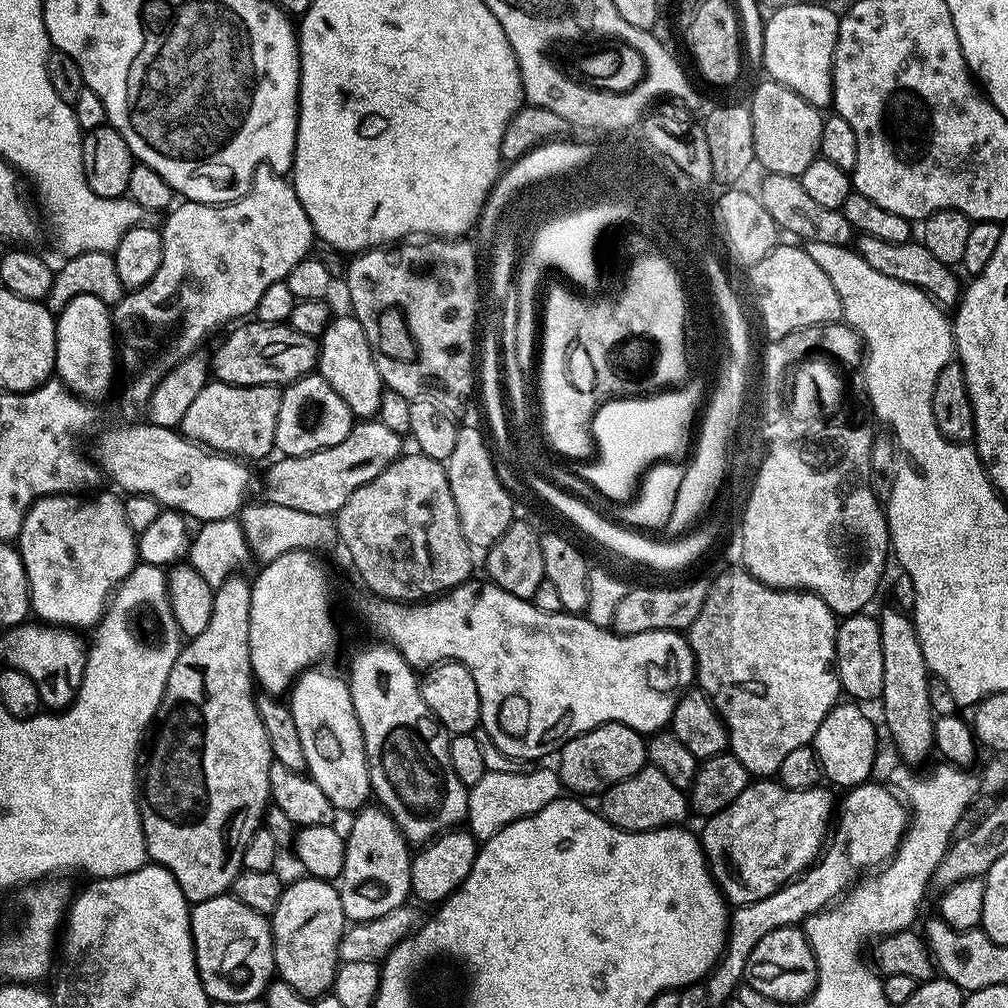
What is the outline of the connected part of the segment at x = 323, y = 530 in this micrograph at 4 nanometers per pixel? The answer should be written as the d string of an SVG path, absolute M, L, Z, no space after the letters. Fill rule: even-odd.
M267 502L260 504L245 503L238 513L238 519L248 543L249 553L260 559L261 565L274 562L287 552L301 550L317 550L323 544L336 544L336 526L332 516L319 516L318 514L306 514L302 510L290 510L290 506L278 506Z

